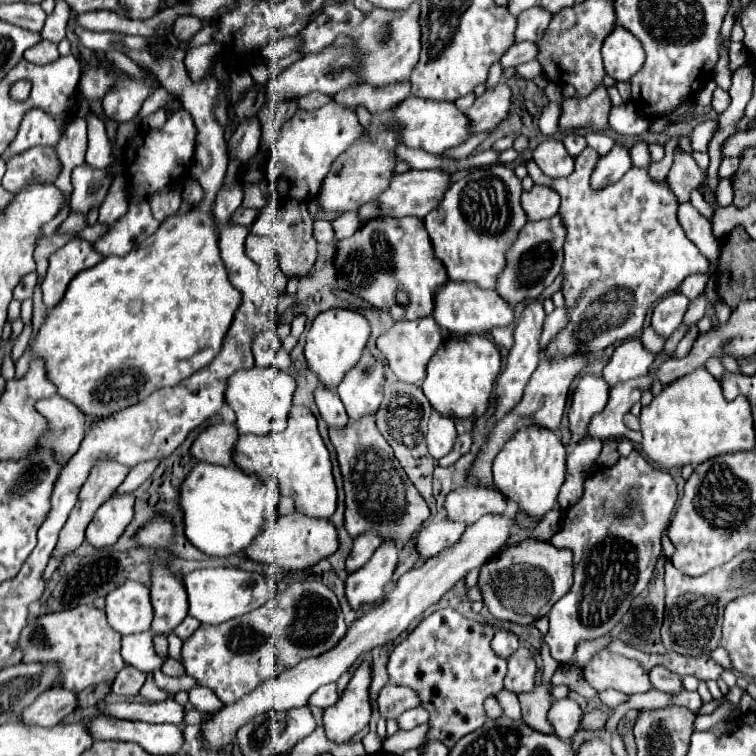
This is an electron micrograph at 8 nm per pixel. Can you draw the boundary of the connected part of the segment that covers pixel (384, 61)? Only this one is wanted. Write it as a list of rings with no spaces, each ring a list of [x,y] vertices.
[[[352,1],[344,3],[326,3],[324,9],[308,23],[302,35],[300,51],[316,53],[324,47],[332,45],[338,35],[348,35],[358,41],[362,49],[362,83],[372,85],[388,85],[396,81],[406,81],[420,59],[420,3],[412,3],[412,7],[404,13],[400,11],[384,11],[374,9],[370,15],[360,13]]]

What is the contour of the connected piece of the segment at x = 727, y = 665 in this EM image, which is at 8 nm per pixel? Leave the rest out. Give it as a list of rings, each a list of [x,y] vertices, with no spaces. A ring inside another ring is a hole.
[[[717,647],[714,651],[712,651],[712,653],[710,653],[710,656],[726,670],[733,670],[731,659],[724,648]]]

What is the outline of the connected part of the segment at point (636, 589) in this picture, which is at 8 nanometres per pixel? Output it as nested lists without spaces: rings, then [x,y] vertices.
[[[632,451],[628,457],[618,459],[618,463],[612,467],[602,467],[594,471],[586,479],[582,499],[564,511],[564,525],[550,539],[556,547],[570,549],[574,555],[574,583],[570,591],[558,603],[554,603],[548,615],[550,629],[544,635],[544,641],[548,643],[550,653],[558,663],[568,663],[572,659],[578,641],[596,639],[610,633],[628,611],[632,599],[646,589],[656,559],[662,551],[662,529],[666,527],[666,523],[670,523],[676,501],[678,491],[672,475],[664,469],[652,467],[638,451]]]

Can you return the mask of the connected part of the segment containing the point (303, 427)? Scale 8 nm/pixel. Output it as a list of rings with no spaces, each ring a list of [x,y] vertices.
[[[292,407],[288,413],[288,427],[282,433],[270,435],[240,435],[234,453],[234,465],[252,475],[266,475],[278,483],[280,495],[292,497],[296,511],[308,517],[328,519],[336,511],[336,485],[332,477],[330,453],[318,433],[316,417],[308,407]]]

